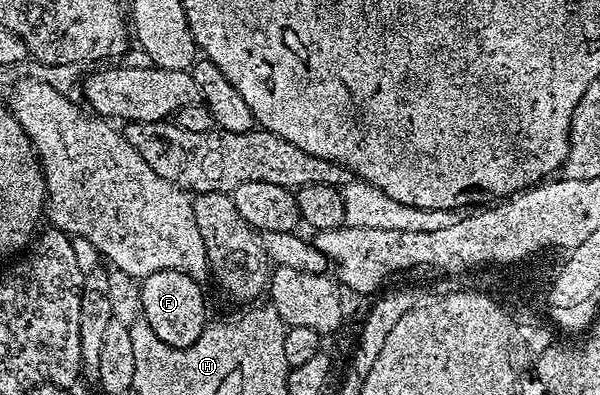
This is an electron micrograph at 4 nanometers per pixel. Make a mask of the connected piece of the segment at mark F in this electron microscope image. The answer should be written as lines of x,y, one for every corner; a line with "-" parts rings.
177,271
150,273
142,280
140,283
142,318
149,323
150,329
159,341
165,342
168,346
183,349
194,345
194,341
202,337
209,319
200,287
201,284
197,280

